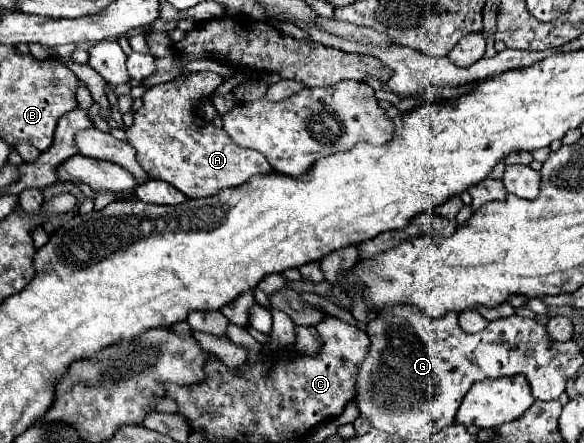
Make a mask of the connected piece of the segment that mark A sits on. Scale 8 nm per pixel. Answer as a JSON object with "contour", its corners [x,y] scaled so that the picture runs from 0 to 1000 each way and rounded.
{"contour":[[[349,160],[349,165],[325,165],[318,178],[298,178],[281,192],[264,192],[247,210],[247,237],[229,255],[229,282],[216,291],[219,323],[233,336],[233,359],[243,372],[243,381],[260,404],[277,404],[291,418],[298,418],[305,431],[312,431],[322,449],[342,449],[370,440],[377,427],[387,422],[408,422],[432,404],[435,395],[455,395],[466,386],[459,359],[445,350],[435,336],[408,332],[394,305],[384,291],[370,291],[363,278],[353,278],[336,264],[332,255],[332,223],[336,219],[356,219],[363,214],[377,192],[384,174]]]}

